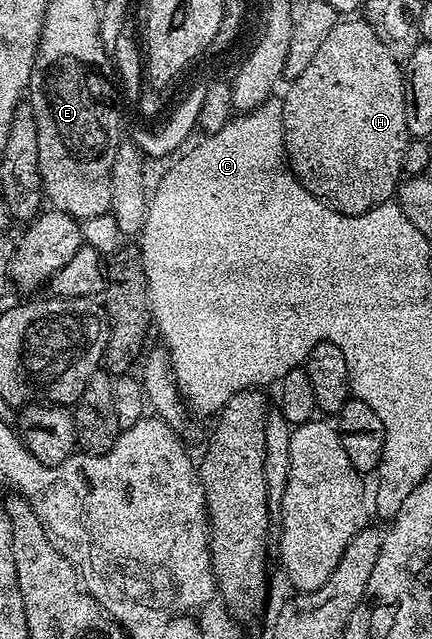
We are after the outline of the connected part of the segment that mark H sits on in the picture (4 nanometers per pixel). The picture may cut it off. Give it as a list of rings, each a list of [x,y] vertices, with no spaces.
[[[347,16],[336,21],[333,32],[325,36],[321,48],[317,48],[317,56],[297,76],[287,90],[287,95],[282,95],[283,103],[283,147],[287,153],[287,164],[291,167],[297,181],[304,186],[314,198],[319,198],[326,206],[332,206],[339,214],[364,214],[373,208],[377,208],[383,202],[392,201],[403,174],[403,161],[405,160],[405,148],[409,141],[407,125],[405,124],[405,88],[403,87],[403,67],[393,56],[389,56],[389,48],[381,44],[375,29],[362,17]]]

